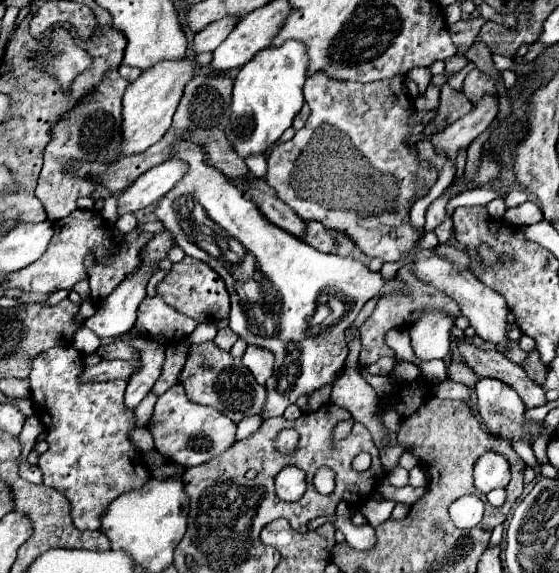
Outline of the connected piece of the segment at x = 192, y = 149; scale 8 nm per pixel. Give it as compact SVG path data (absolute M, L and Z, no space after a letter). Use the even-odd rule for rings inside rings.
M179 142L175 158L189 162L189 172L169 194L165 194L155 214L175 236L177 246L187 256L207 262L225 280L231 294L229 328L247 344L267 348L275 354L275 372L265 384L267 402L261 418L283 416L285 408L293 404L301 394L311 394L319 386L333 382L347 358L347 344L343 336L345 328L353 324L355 316L367 300L397 290L397 282L389 280L387 284L383 284L381 274L371 272L365 264L353 258L341 258L337 254L323 254L319 250L313 250L297 236L291 236L275 224L269 224L269 220L261 216L257 206L247 200L241 190L237 190L237 186L227 182L227 178L219 170L203 164L203 150L199 146L193 146L191 142ZM195 208L201 208L201 212L211 222L219 224L225 232L237 238L247 248L247 252L257 258L261 272L261 276L255 278L255 282L259 284L257 300L247 302L245 296L235 294L235 278L229 274L227 266L213 256L203 256L203 250L189 238L189 222L197 222ZM321 304L331 308L331 318L323 322L311 322Z

